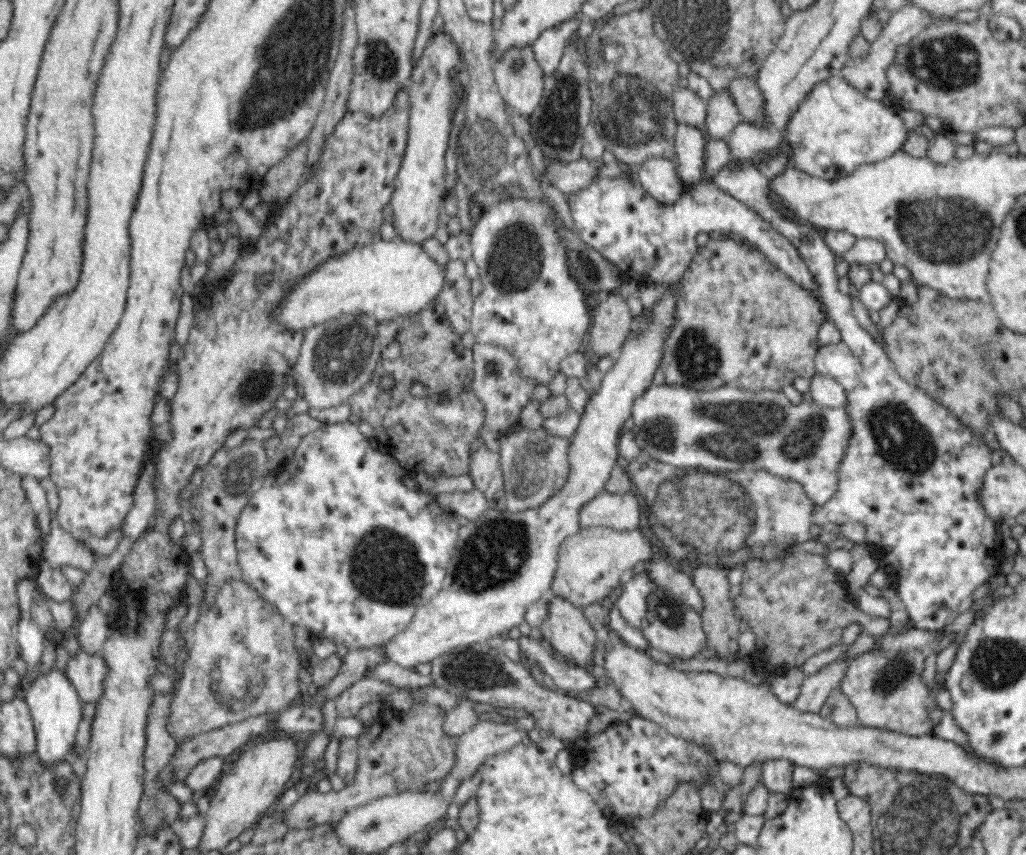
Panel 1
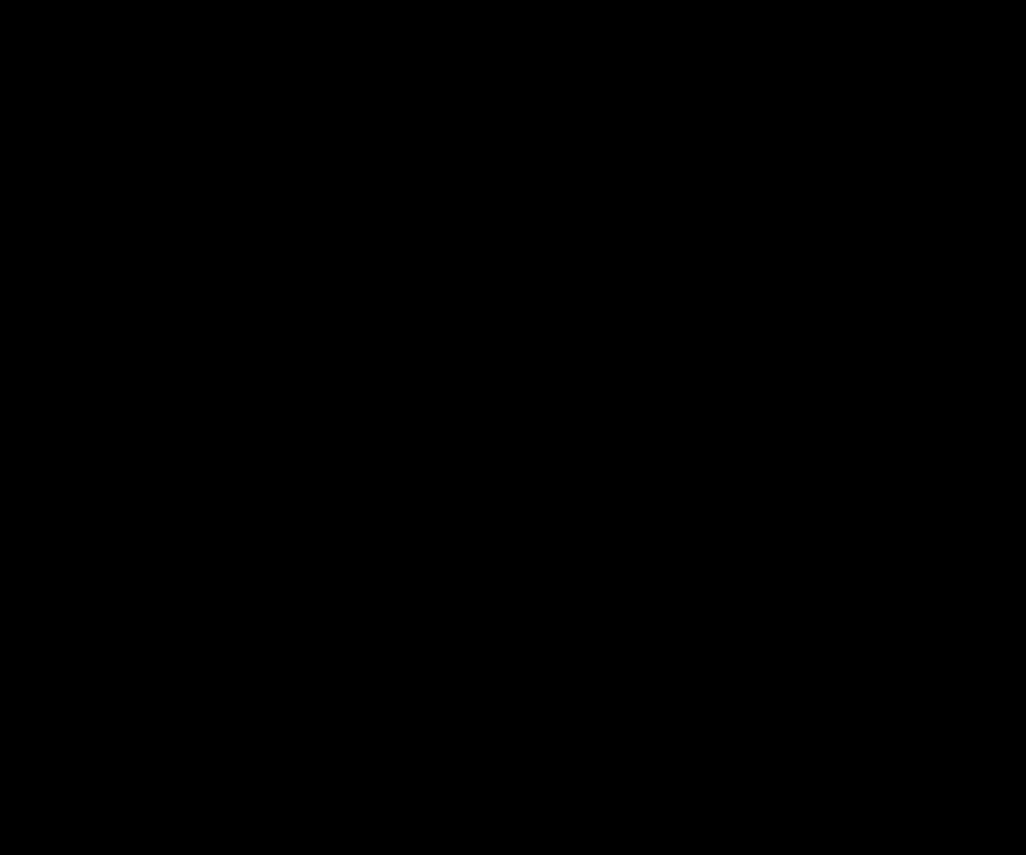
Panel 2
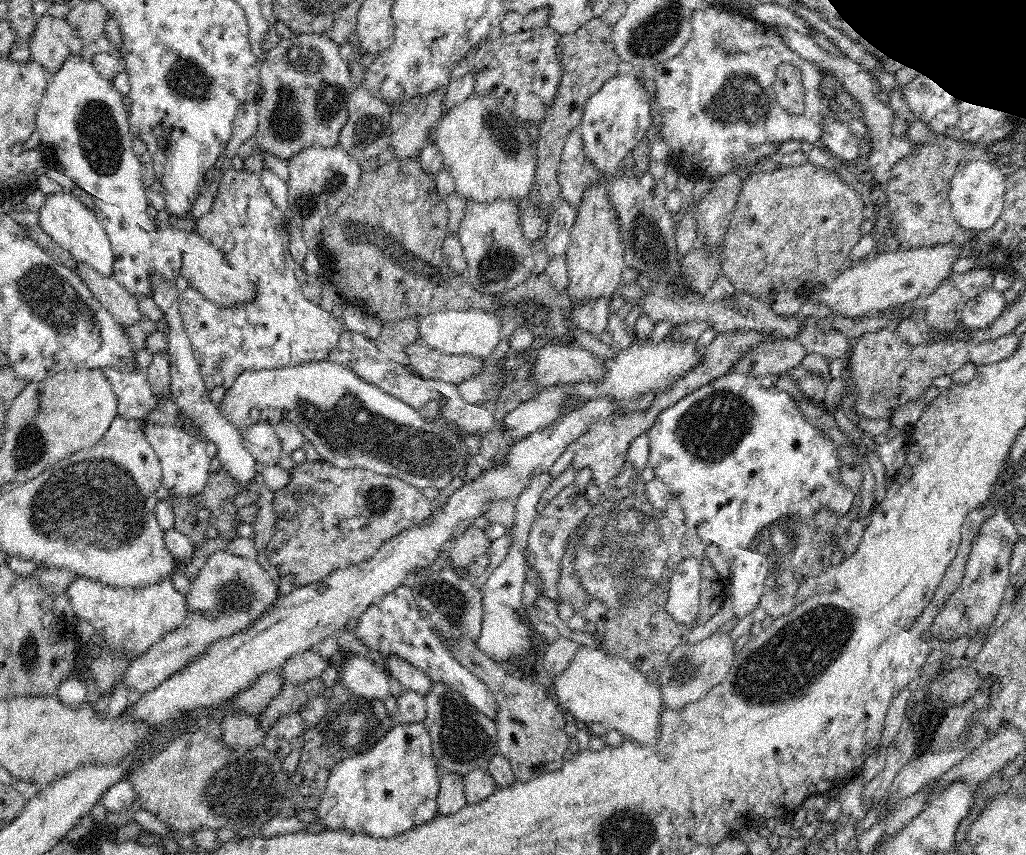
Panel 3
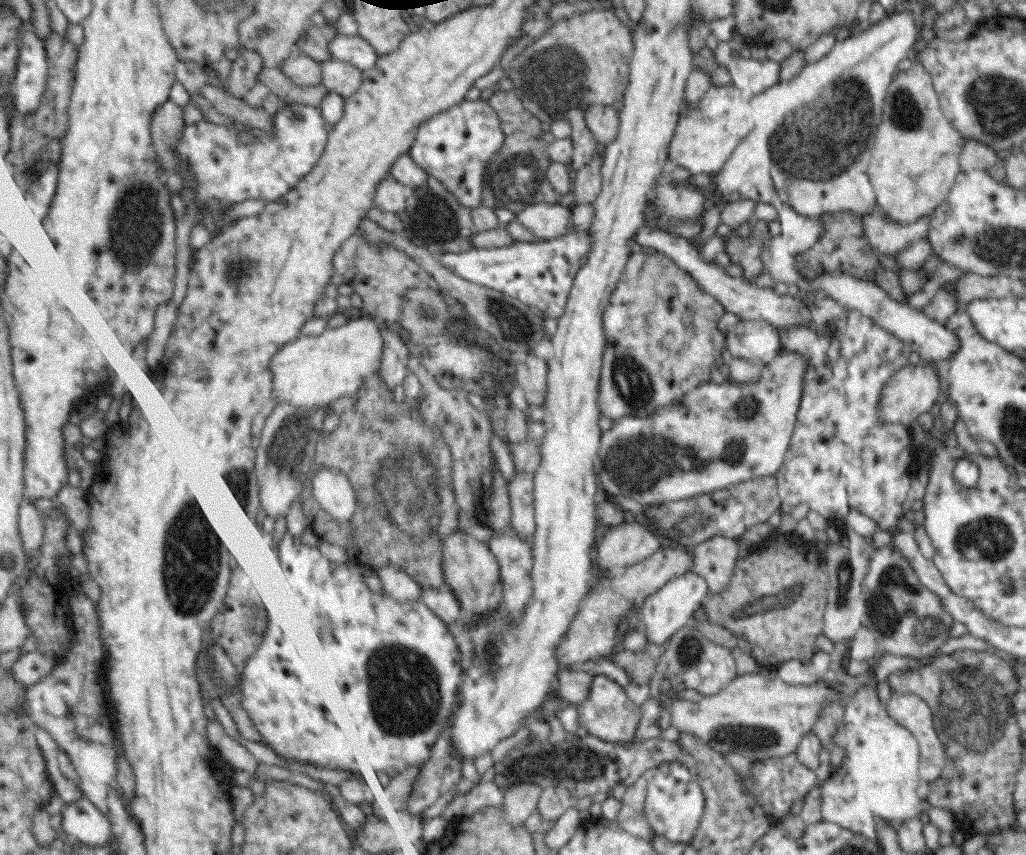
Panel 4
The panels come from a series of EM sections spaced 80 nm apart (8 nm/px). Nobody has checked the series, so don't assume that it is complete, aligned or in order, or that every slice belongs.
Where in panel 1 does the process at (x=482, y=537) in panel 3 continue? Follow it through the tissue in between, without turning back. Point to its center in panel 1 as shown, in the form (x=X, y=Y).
(x=612, y=322)

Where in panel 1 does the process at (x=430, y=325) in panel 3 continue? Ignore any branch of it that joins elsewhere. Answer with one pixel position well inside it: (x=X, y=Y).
(x=632, y=605)

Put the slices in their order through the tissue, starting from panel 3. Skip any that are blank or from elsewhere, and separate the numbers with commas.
3, 4, 1

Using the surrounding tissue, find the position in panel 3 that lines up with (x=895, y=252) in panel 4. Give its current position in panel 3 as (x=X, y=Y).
(x=133, y=370)

